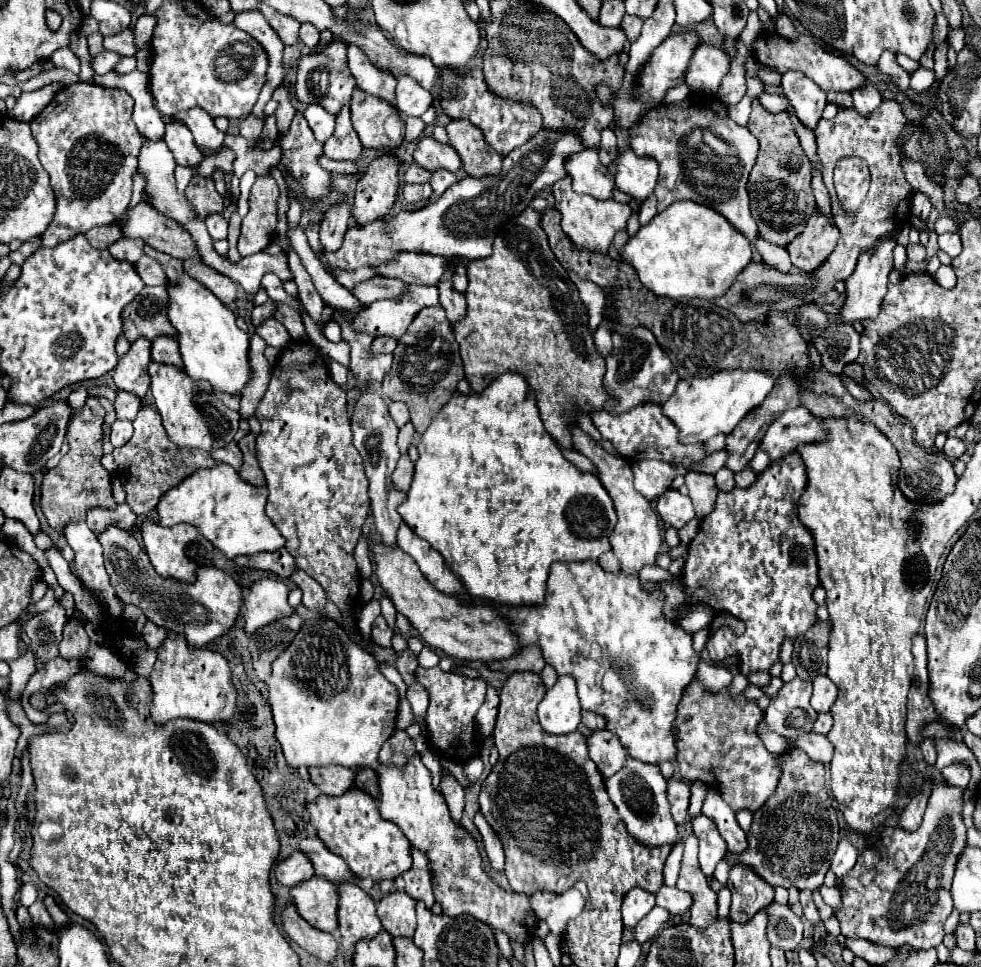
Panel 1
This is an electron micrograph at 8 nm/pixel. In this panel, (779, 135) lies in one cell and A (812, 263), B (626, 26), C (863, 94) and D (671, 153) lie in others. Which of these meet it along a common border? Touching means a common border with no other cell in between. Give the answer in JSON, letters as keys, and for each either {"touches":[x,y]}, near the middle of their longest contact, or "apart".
{"A":{"touches":[801,230]},"B":"apart","C":"apart","D":{"touches":[748,179]}}

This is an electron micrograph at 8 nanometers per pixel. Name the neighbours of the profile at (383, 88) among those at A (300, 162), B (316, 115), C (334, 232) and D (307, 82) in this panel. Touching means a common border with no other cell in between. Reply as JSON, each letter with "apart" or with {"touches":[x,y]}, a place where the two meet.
{"A":"apart","B":"apart","C":"apart","D":{"touches":[348,67]}}

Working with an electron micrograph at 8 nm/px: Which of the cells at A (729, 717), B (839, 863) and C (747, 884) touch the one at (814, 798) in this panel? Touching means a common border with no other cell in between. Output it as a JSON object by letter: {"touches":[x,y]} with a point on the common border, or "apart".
{"A":{"touches":[775,786]},"B":{"touches":[834,853]},"C":{"touches":[755,873]}}

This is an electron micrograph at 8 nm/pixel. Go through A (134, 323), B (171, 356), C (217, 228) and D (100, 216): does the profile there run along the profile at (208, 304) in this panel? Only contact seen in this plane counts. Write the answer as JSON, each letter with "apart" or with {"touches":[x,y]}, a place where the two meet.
{"A":{"touches":[166,311]},"B":{"touches":[179,352]},"C":"apart","D":"apart"}

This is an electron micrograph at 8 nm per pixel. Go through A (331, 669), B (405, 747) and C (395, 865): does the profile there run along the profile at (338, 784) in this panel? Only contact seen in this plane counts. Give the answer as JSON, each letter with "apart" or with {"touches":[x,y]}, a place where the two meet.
{"A":{"touches":[332,764]},"B":"apart","C":{"touches":[337,796]}}

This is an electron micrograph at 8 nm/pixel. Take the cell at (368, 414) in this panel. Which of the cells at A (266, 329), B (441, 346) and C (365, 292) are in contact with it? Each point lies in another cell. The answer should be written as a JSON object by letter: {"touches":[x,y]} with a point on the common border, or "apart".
{"A":"apart","B":{"touches":[382,394]},"C":"apart"}

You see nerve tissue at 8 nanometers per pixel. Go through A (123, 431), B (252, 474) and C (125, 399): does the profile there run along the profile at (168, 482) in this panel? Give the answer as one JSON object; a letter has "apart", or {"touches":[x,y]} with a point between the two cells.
{"A":{"touches":[128,439]},"B":"apart","C":{"touches":[137,412]}}

